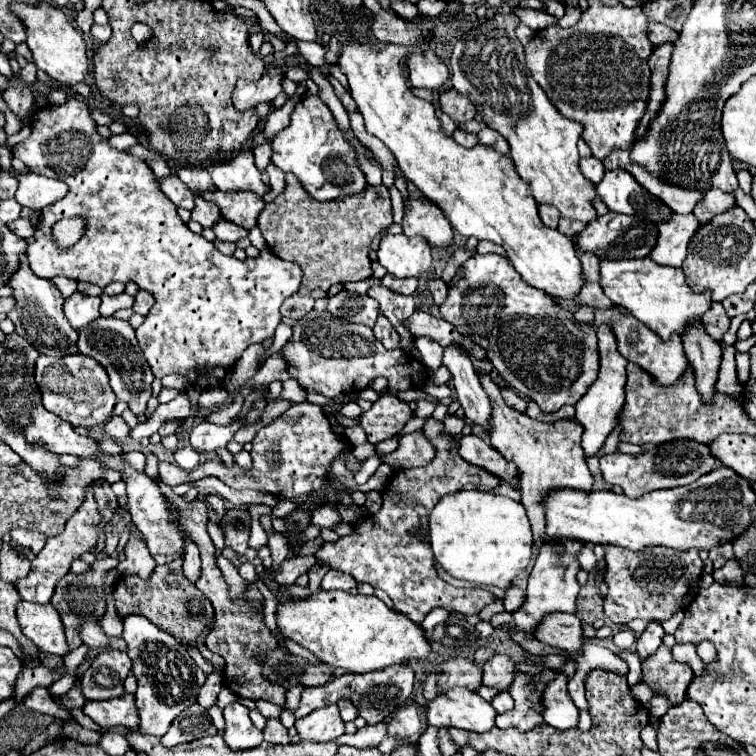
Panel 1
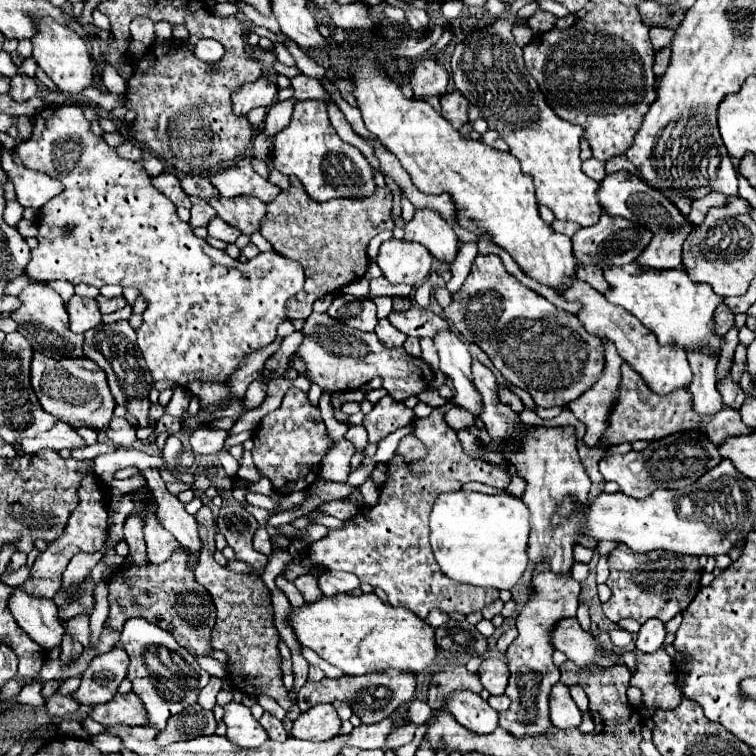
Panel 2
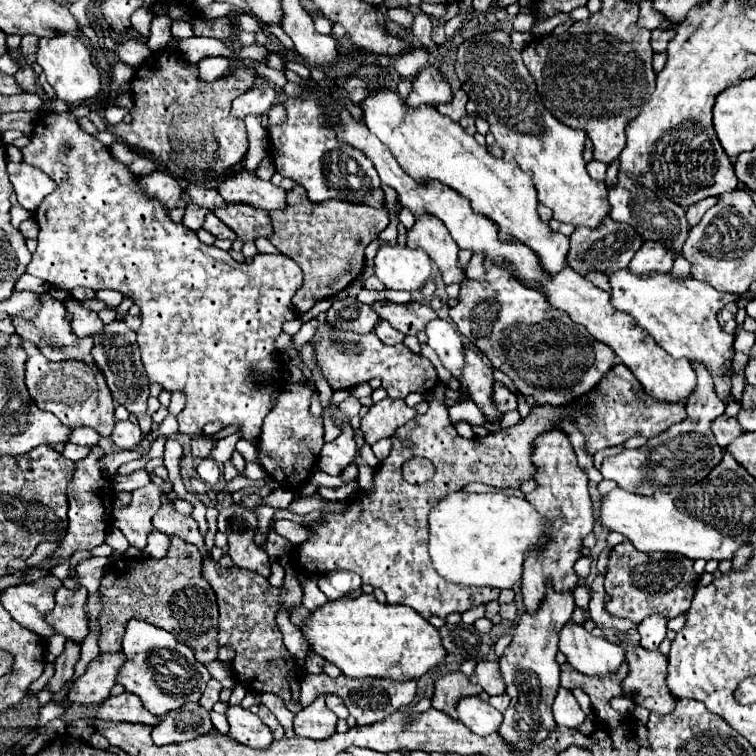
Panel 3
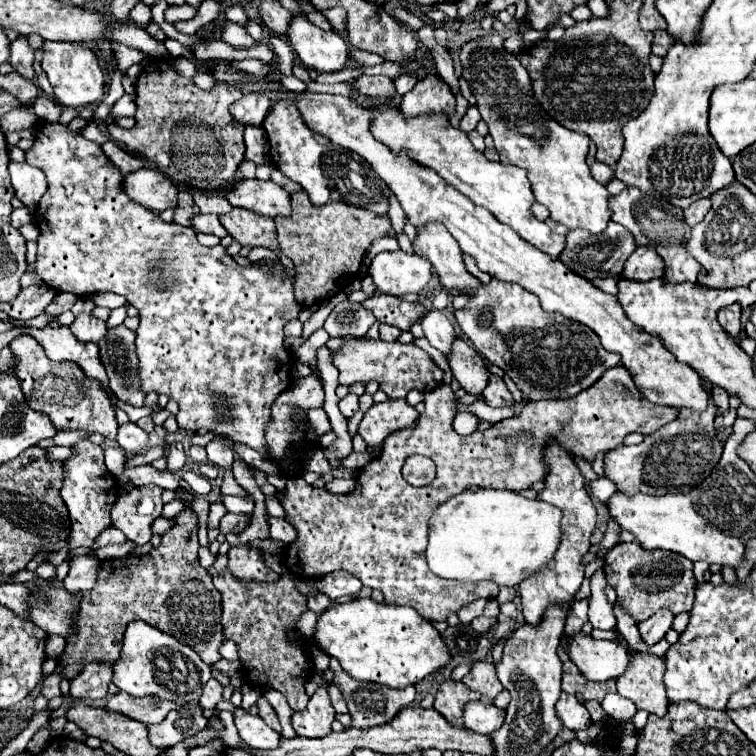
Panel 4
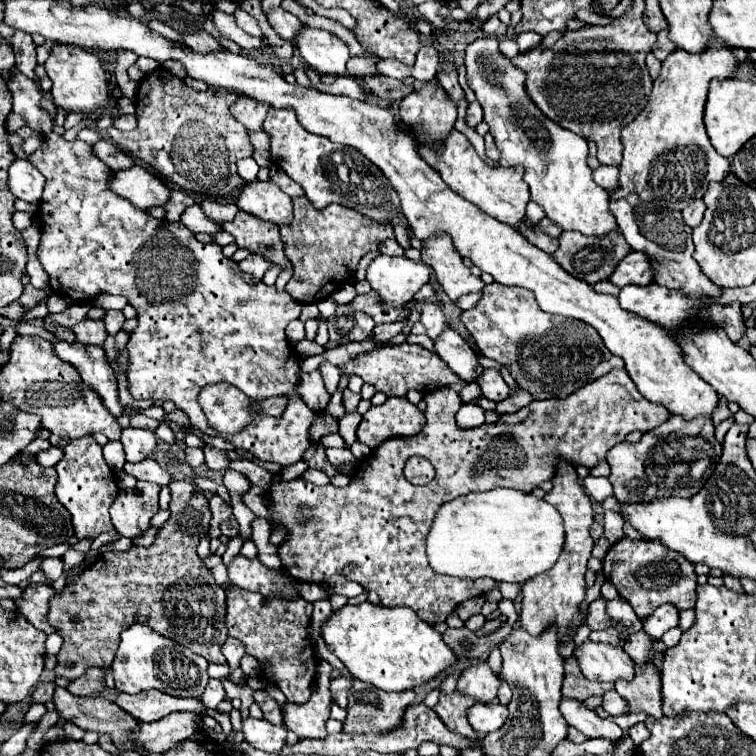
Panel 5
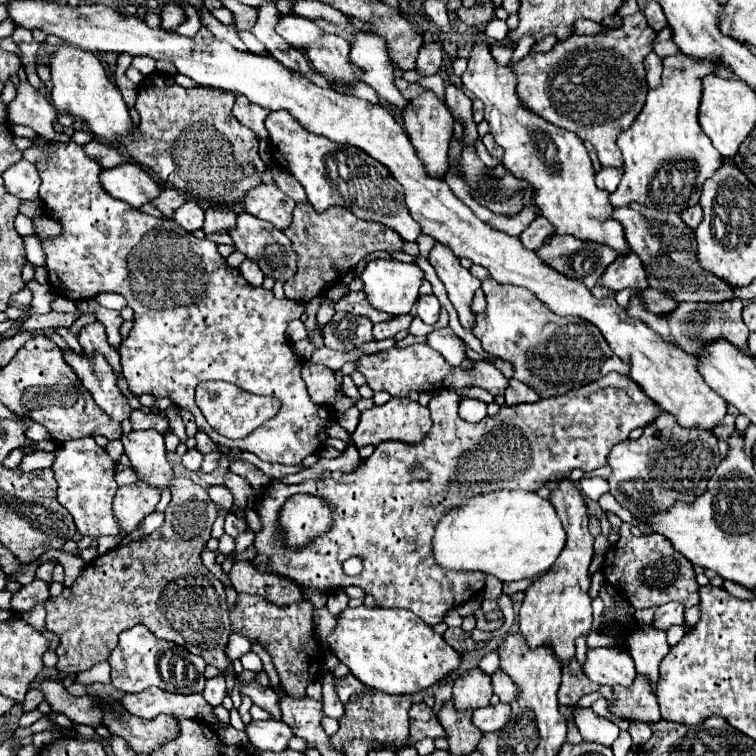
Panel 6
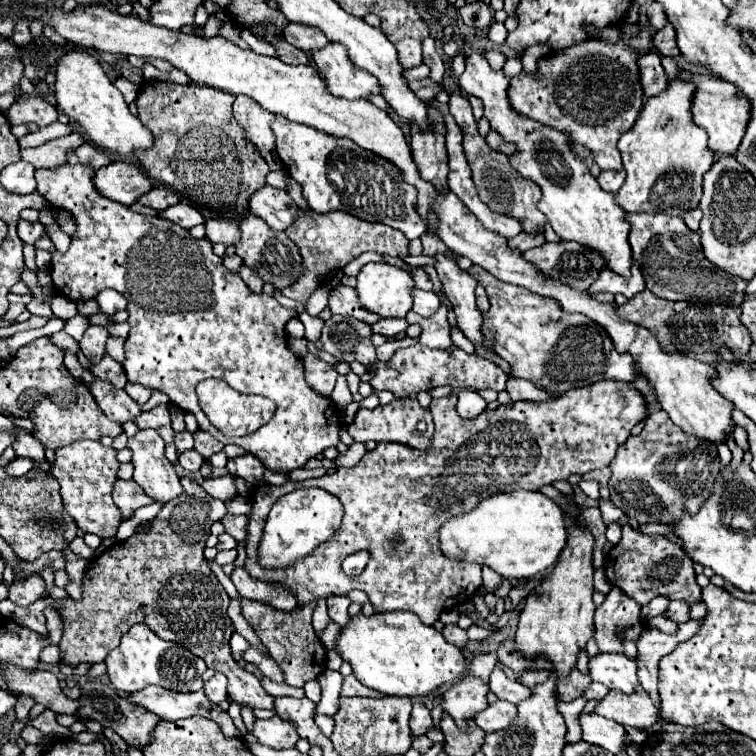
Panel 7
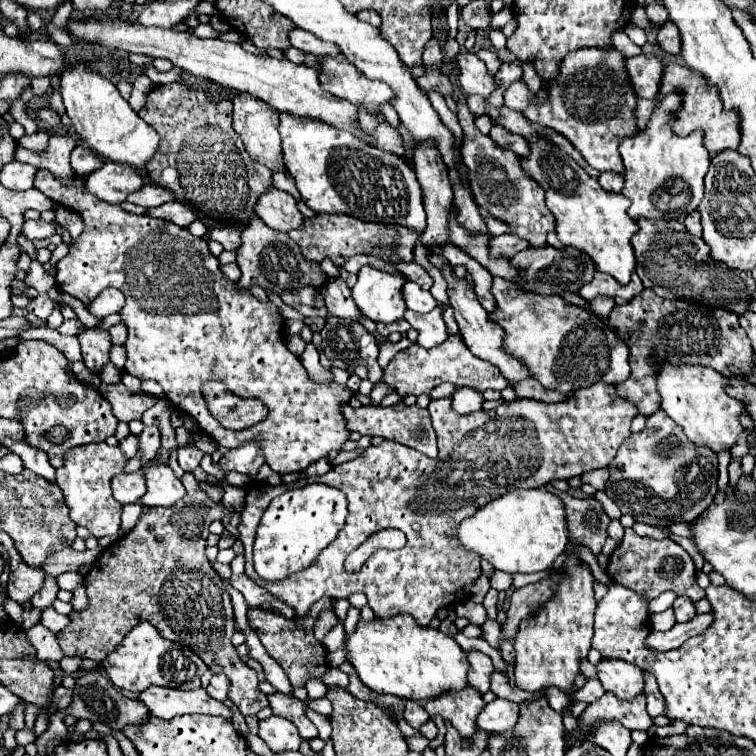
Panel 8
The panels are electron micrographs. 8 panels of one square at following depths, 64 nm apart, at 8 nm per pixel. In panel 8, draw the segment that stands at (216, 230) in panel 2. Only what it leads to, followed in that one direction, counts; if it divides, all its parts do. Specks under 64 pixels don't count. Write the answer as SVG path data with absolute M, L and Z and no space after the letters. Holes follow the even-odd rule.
M178 200L166 202L166 204L158 206L158 208L148 208L146 214L152 216L152 218L160 218L160 220L172 222L172 224L176 224L176 226L184 226L184 228L186 228L190 222L198 220L196 214L192 212L192 208L188 208L186 204L182 204L182 202L178 202Z

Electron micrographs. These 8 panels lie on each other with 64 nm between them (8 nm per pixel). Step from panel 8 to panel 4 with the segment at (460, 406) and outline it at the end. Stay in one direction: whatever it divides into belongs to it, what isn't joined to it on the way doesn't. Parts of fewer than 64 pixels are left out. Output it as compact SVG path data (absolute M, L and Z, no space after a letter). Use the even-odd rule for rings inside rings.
M458 412L454 418L454 430L458 434L470 434L478 428L478 424L480 424L480 418L472 412Z

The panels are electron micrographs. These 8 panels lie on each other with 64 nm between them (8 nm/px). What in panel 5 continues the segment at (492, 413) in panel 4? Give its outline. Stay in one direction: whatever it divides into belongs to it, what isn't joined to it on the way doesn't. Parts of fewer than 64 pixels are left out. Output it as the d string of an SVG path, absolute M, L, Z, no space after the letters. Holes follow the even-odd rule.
M518 386L512 390L512 394L508 396L508 400L502 400L498 402L496 406L496 412L498 414L506 414L506 412L516 412L520 410L522 406L528 406L532 402L532 396L526 392L526 390L520 390Z

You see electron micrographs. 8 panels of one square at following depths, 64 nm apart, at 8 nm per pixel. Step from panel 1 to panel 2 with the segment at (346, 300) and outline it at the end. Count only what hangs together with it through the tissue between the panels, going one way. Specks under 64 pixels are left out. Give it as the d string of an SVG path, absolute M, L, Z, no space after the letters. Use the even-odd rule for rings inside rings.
M352 294L336 296L328 308L328 316L362 332L374 332L374 326L378 324L374 302Z

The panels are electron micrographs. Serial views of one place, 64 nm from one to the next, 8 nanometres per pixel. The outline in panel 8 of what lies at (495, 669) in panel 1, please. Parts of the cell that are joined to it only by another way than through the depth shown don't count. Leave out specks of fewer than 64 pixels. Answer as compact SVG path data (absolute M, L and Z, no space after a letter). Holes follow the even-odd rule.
M466 686L460 692L452 692L448 696L438 696L436 700L426 702L426 712L434 716L442 716L446 722L450 722L460 736L472 736L476 732L476 718L480 710L484 708L484 700L474 688Z

